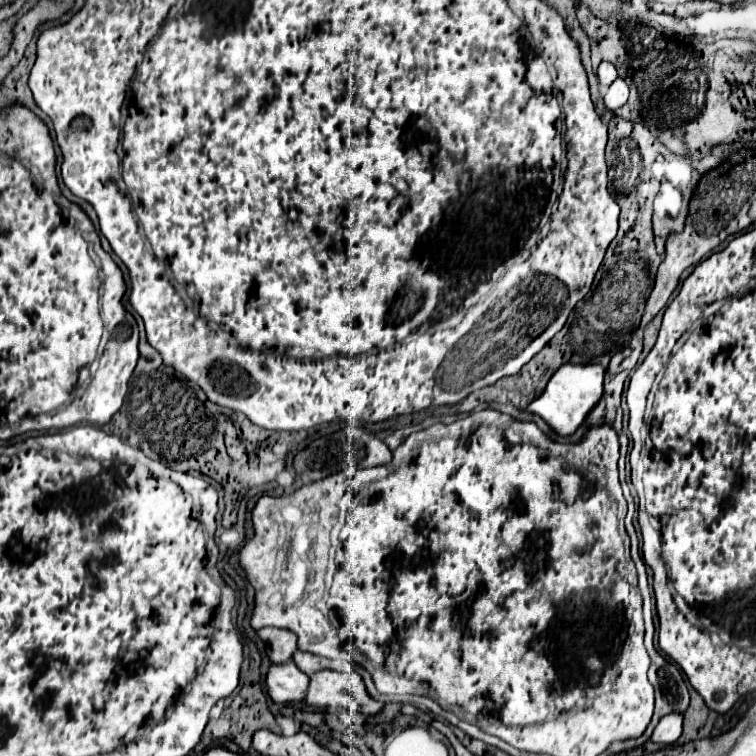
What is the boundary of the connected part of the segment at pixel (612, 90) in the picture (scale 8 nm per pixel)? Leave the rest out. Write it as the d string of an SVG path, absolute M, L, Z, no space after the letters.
M618 79L612 83L612 87L608 87L606 95L604 95L604 103L606 103L606 109L608 111L616 111L620 109L624 103L628 101L628 85L624 79Z

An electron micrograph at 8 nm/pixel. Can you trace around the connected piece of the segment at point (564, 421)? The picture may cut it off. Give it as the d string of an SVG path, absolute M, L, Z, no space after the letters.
M562 365L546 385L544 393L528 405L528 413L540 415L554 433L570 437L590 415L590 411L600 403L604 395L604 369L600 365Z

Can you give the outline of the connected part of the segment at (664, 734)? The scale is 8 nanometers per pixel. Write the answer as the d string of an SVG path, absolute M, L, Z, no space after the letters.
M670 713L660 719L652 733L652 743L658 745L674 745L682 735L682 715L680 713Z

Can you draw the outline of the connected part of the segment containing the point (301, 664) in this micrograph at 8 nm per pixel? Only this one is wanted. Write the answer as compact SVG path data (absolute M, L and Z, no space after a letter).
M298 651L296 657L294 657L294 663L300 671L304 671L306 675L314 675L316 671L322 671L322 665L320 665L320 657L318 655L312 655L312 653L304 653L304 651Z

